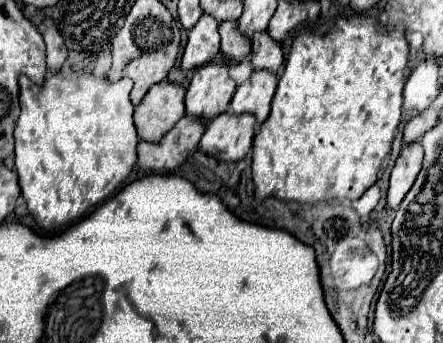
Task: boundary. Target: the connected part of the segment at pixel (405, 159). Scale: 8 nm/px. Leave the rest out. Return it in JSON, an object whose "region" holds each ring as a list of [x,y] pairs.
{"region":[[[419,142],[403,144],[403,150],[391,172],[391,188],[389,188],[389,196],[387,196],[391,208],[399,206],[403,196],[407,194],[407,190],[411,190],[411,186],[421,170],[421,160],[423,160],[423,148]]]}

